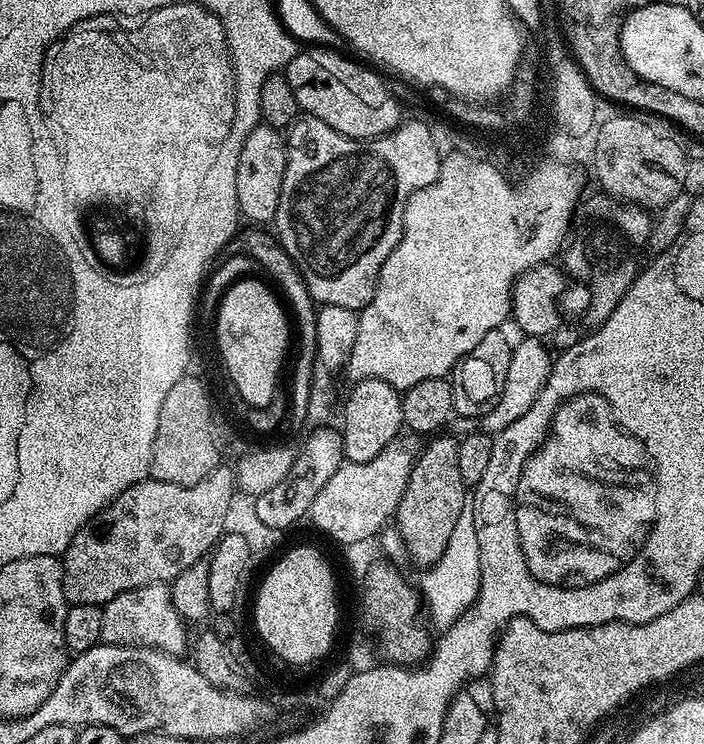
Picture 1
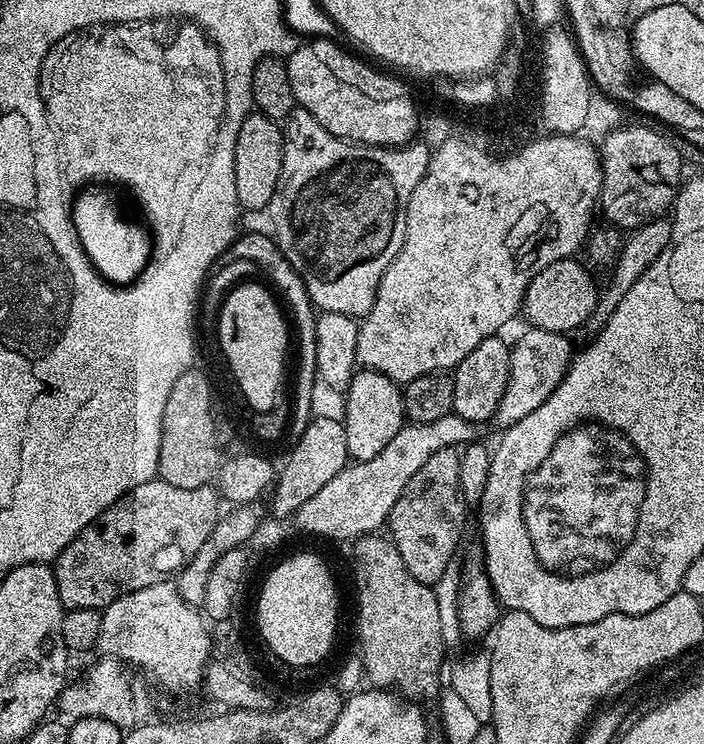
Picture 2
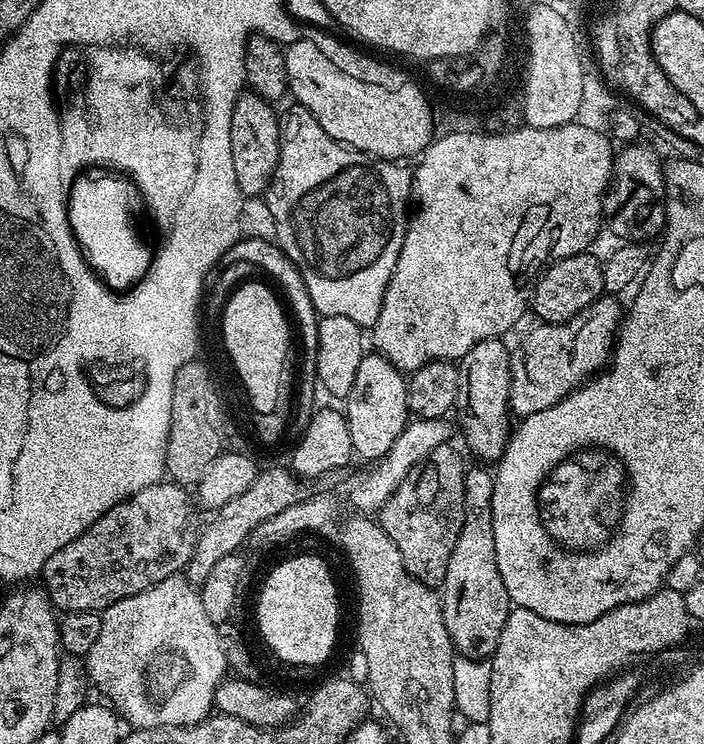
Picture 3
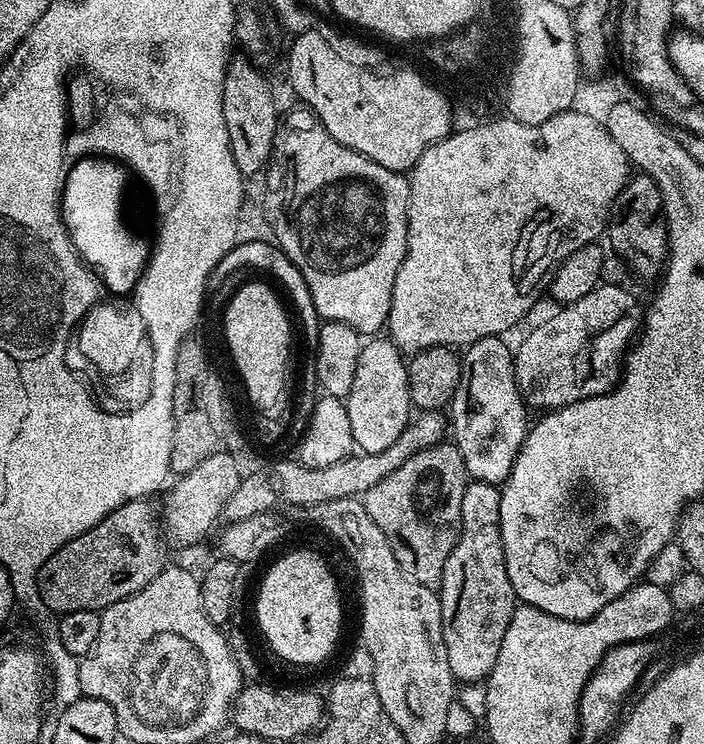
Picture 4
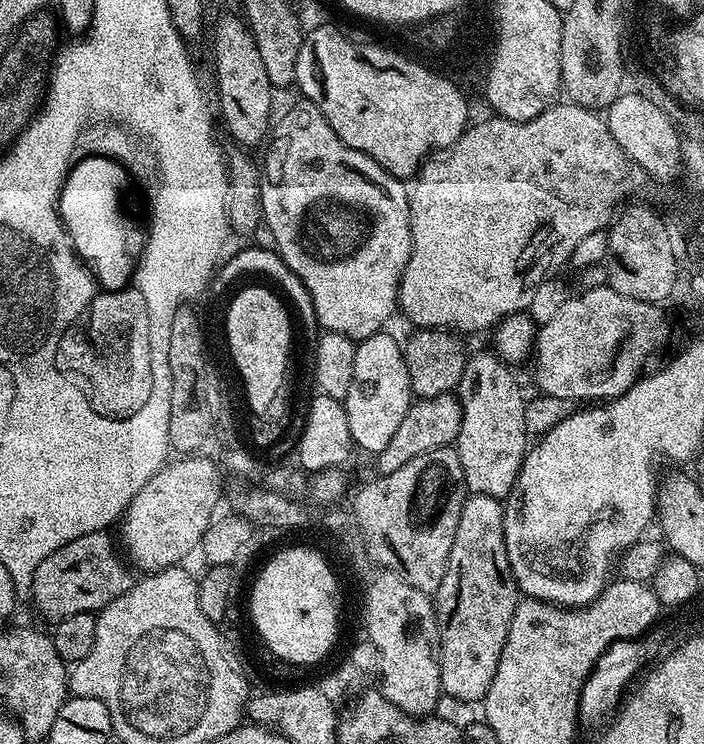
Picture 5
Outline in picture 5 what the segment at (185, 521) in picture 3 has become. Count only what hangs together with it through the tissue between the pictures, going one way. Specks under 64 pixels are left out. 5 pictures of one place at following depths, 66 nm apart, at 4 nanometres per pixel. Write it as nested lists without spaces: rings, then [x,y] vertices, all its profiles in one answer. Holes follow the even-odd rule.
[[[97,530],[90,534],[82,534],[82,538],[74,538],[74,542],[66,542],[50,558],[34,570],[34,582],[32,583],[31,603],[36,603],[36,608],[45,616],[49,622],[55,622],[62,618],[70,618],[70,614],[82,614],[83,612],[94,612],[99,614],[114,598],[126,594],[134,583],[134,572],[127,559],[116,557],[115,548],[118,548],[117,541],[107,536],[107,531]]]

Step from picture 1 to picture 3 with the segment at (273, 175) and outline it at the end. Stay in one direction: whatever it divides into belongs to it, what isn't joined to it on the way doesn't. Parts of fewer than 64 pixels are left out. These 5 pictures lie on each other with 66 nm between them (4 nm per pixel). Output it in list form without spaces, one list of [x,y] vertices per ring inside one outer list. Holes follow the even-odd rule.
[[[245,91],[234,106],[234,114],[230,118],[230,158],[234,162],[234,178],[240,188],[241,197],[263,197],[267,193],[268,186],[272,182],[272,175],[278,166],[280,157],[280,134],[282,131],[281,117],[276,117],[276,112],[269,101],[257,96],[254,91]]]

